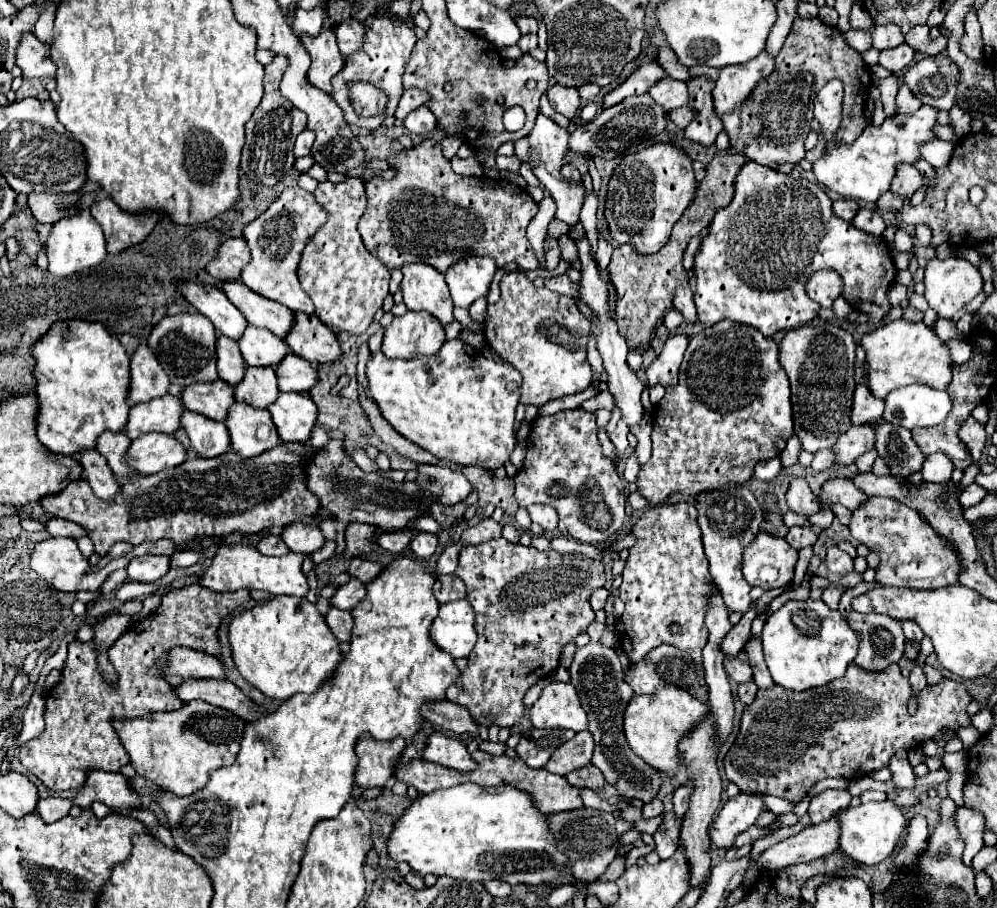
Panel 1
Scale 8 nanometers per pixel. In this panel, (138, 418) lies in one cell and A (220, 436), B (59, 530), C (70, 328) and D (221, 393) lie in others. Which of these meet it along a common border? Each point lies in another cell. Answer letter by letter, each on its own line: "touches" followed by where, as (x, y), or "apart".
A: touches (180, 417)
B: apart
C: touches (128, 418)
D: touches (182, 402)

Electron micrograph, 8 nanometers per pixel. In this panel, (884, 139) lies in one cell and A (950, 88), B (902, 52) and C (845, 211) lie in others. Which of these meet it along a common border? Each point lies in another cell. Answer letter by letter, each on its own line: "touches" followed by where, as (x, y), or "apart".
A: touches (931, 106)
B: apart
C: touches (850, 198)

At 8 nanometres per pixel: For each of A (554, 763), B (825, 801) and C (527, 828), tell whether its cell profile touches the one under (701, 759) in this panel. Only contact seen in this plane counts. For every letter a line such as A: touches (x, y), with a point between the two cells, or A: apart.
A: apart
B: apart
C: apart

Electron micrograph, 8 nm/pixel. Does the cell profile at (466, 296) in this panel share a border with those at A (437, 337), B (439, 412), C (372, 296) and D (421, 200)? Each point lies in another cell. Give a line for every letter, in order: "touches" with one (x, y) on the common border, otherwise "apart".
A: apart
B: apart
C: apart
D: touches (474, 256)

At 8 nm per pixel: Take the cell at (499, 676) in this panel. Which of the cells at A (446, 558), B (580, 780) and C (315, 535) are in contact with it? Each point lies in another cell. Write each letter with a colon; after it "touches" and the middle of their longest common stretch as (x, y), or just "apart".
A: touches (457, 560)
B: apart
C: apart

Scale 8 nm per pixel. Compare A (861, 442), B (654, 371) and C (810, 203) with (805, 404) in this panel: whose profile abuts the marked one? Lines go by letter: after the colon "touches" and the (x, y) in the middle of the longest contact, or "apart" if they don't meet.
A: touches (842, 435)
B: apart
C: touches (800, 326)

